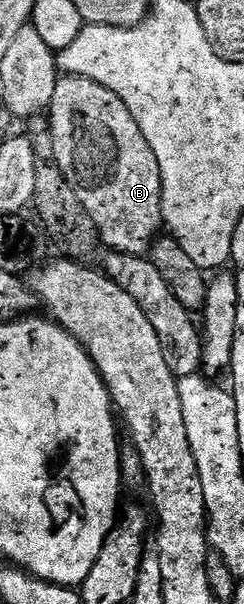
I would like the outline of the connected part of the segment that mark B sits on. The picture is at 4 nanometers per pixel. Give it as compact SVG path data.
M64 75L57 80L51 113L58 165L97 224L101 242L120 253L147 254L164 225L164 180L130 107L94 79Z

